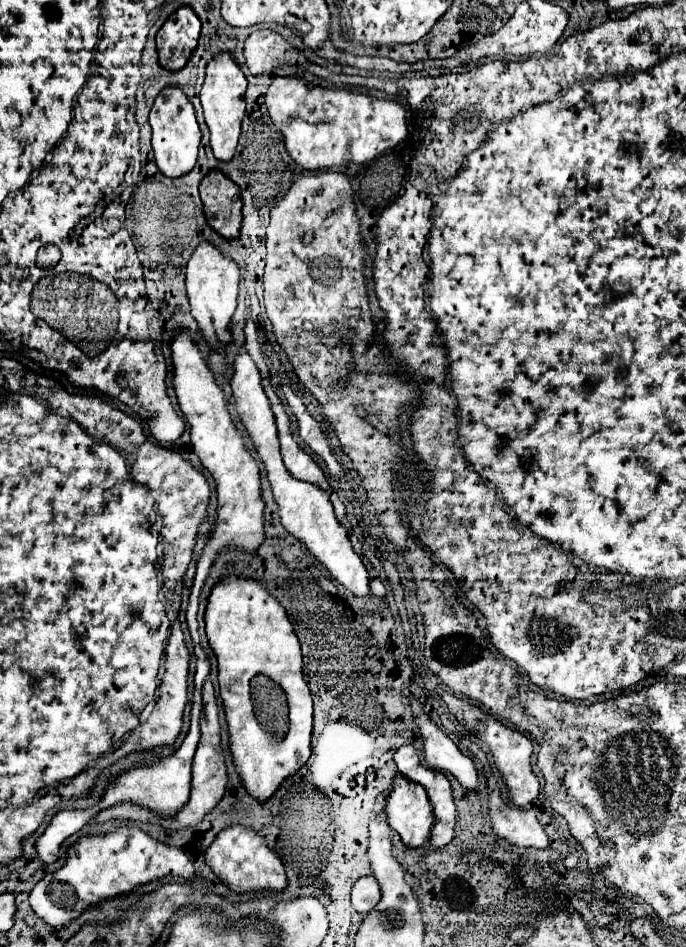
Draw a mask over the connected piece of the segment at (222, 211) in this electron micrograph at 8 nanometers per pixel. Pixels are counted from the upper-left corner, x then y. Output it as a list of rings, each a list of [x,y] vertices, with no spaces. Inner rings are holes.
[[[208,172],[200,184],[200,198],[210,228],[226,240],[238,238],[242,224],[240,188],[222,172]]]

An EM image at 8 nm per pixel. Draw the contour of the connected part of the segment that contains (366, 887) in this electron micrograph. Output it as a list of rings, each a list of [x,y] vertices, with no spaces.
[[[364,876],[352,886],[352,908],[358,914],[368,914],[380,902],[380,886],[374,876]]]

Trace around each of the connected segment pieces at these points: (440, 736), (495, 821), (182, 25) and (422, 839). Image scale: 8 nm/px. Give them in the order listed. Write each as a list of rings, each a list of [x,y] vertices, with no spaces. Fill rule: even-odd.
[[[408,698],[412,706],[414,724],[418,726],[418,732],[424,742],[424,760],[430,768],[440,772],[450,772],[456,776],[456,780],[466,788],[478,788],[478,774],[474,768],[474,762],[464,756],[458,746],[424,714],[420,702],[416,698]]]
[[[498,790],[490,792],[488,796],[490,806],[490,822],[492,830],[508,840],[514,846],[522,848],[548,848],[550,840],[536,818],[534,808],[518,808],[504,798],[500,798]]]
[[[182,6],[168,18],[156,36],[160,64],[166,70],[180,70],[190,60],[200,36],[200,20],[190,6]]]
[[[396,774],[386,800],[386,814],[388,824],[402,836],[406,846],[420,848],[428,842],[434,816],[426,790],[420,784]]]

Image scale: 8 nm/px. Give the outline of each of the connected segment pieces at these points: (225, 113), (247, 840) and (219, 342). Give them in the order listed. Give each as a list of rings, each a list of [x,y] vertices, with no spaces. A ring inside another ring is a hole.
[[[226,52],[218,54],[206,68],[206,80],[200,92],[200,102],[204,108],[206,124],[210,128],[210,148],[214,156],[222,162],[228,162],[236,152],[236,144],[240,138],[240,124],[246,108],[244,92],[246,92],[246,78],[238,68],[238,64],[234,62],[234,58]]]
[[[230,826],[222,830],[212,846],[206,850],[206,864],[212,872],[226,884],[232,892],[258,892],[258,890],[272,890],[282,892],[286,888],[286,874],[282,860],[264,844],[264,840],[246,826]]]
[[[202,242],[194,250],[186,270],[186,292],[192,308],[190,314],[196,320],[198,330],[202,332],[202,338],[210,344],[210,348],[222,348],[232,342],[230,324],[232,324],[232,314],[236,310],[238,282],[240,282],[240,270],[236,262],[222,256],[216,246]]]

